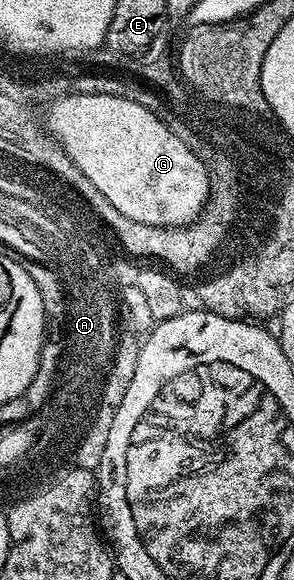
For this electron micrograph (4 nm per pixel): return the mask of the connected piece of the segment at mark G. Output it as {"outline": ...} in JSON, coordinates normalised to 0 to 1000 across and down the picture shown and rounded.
{"outline":[[[214,164],[207,169],[184,169],[163,181],[167,193],[156,195],[153,205],[146,198],[146,212],[160,221],[163,231],[180,236],[218,255],[224,266],[235,267],[241,278],[293,302],[299,312],[310,312],[337,331],[378,347],[378,353],[418,367],[422,372],[439,374],[449,381],[480,383],[486,388],[548,390],[548,391],[639,391],[643,386],[663,384],[667,378],[680,374],[680,367],[694,362],[697,353],[711,343],[711,317],[714,300],[697,288],[697,281],[680,271],[639,255],[582,226],[568,222],[568,216],[541,202],[527,202],[527,195],[514,195],[514,188],[486,188],[486,181],[459,181],[459,174],[432,174],[418,167],[391,167],[388,164]]]}

